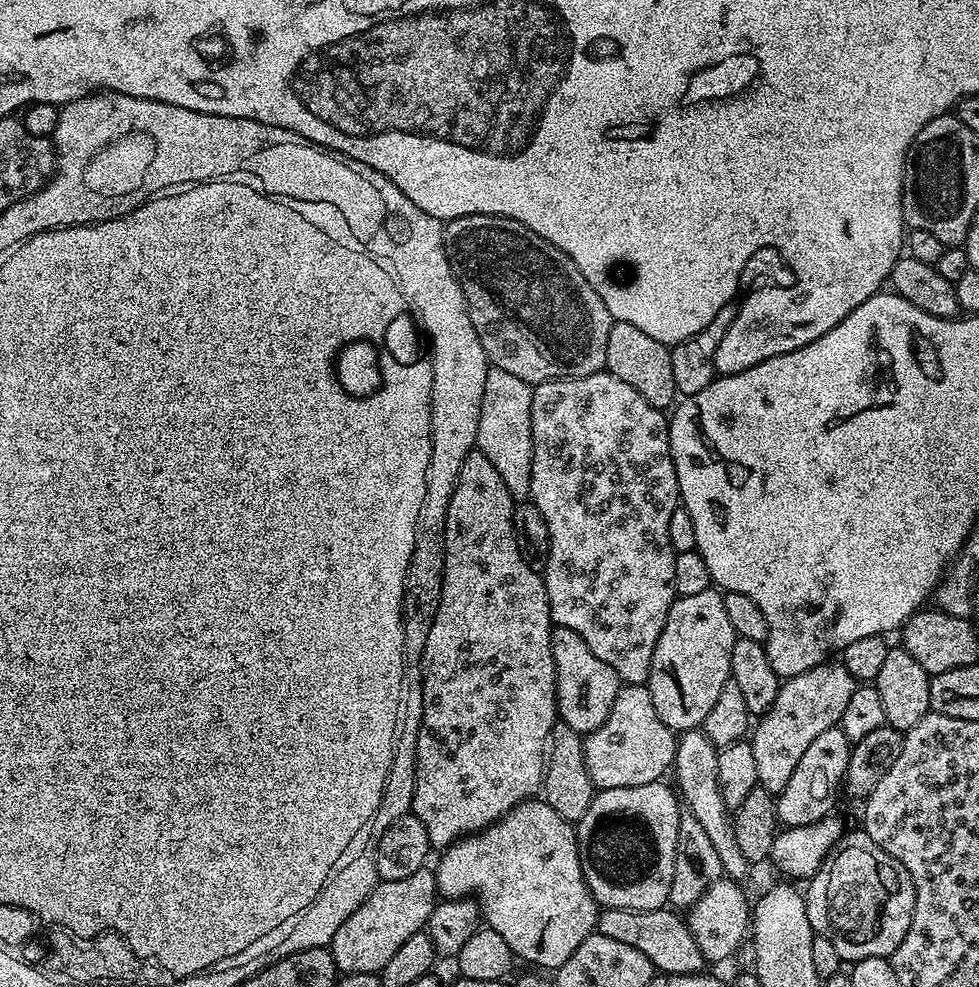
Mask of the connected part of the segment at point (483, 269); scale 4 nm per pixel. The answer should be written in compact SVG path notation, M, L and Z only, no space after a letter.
M466 214L447 221L444 229L444 248L448 251L448 260L456 271L457 278L460 279L460 285L470 310L470 322L474 322L474 330L478 330L478 338L486 350L491 367L506 370L507 373L514 374L515 377L531 386L547 380L589 376L595 372L605 371L606 344L610 342L610 330L614 323L612 315L610 310L606 310L606 302L602 302L602 298L594 290L594 286L590 286L590 282L586 282L582 270L578 270L576 263L562 249L546 242L546 238L534 234L534 230L530 230L522 222L494 214Z

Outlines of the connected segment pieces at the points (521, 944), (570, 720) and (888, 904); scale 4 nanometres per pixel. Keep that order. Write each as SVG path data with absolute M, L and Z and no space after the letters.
M542 798L515 804L495 824L455 840L439 856L440 861L434 864L439 895L444 898L474 897L483 923L502 934L513 957L520 959L521 956L528 964L555 970L582 946L587 936L596 932L598 905L584 881L575 827Z
M553 627L550 638L550 650L554 654L556 667L556 710L559 719L570 730L587 734L598 730L602 722L610 714L610 706L614 706L614 698L618 698L622 681L614 670L614 666L606 666L586 642L574 630Z
M862 830L849 831L840 837L836 847L828 854L822 867L812 875L806 884L804 905L815 935L830 938L834 950L838 950L841 961L855 962L862 958L888 958L906 938L914 914L914 882L902 866L902 862L888 856L878 842L874 842Z

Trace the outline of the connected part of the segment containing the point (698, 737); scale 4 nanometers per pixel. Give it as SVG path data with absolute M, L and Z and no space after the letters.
M703 730L679 733L676 742L675 772L683 805L694 818L698 818L702 830L706 830L706 835L709 836L710 843L718 854L721 873L727 879L743 881L743 876L750 868L750 862L746 854L742 854L738 846L738 838L734 838L730 809L722 802L722 794L718 786L718 750L712 745L710 738L706 738Z

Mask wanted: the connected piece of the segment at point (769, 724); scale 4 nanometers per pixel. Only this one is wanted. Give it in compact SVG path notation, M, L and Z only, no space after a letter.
M825 662L797 676L789 676L779 685L774 702L755 721L750 732L750 743L754 750L754 763L758 766L759 787L779 794L784 791L798 758L806 752L810 742L822 734L822 730L837 727L850 702L850 694L858 682L846 670L842 662Z

